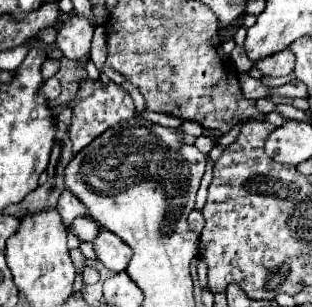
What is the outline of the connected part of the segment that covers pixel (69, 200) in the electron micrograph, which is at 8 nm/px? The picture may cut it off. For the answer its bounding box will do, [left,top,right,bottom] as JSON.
[56,189,86,229]

